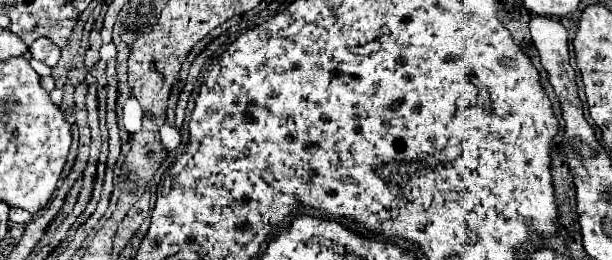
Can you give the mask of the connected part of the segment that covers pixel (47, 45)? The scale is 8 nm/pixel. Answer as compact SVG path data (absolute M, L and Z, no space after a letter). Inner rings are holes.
M39 38L39 40L35 40L35 42L31 44L29 52L31 52L31 56L33 56L35 60L39 60L39 62L51 66L51 68L53 68L53 66L59 62L59 58L61 58L61 50L59 50L49 38Z

